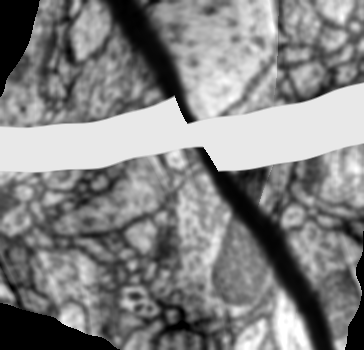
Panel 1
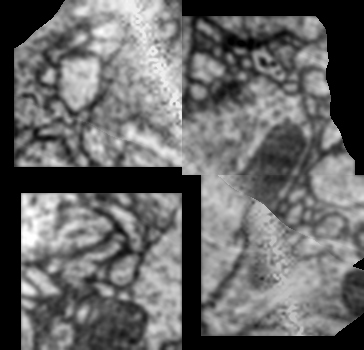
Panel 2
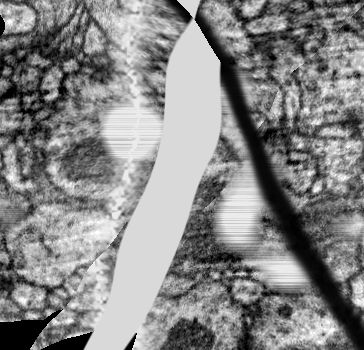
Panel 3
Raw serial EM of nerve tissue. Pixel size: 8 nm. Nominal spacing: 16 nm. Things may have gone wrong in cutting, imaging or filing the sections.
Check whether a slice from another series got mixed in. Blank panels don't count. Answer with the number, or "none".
none

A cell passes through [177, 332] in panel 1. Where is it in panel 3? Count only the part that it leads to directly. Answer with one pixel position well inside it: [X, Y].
[7, 117]

